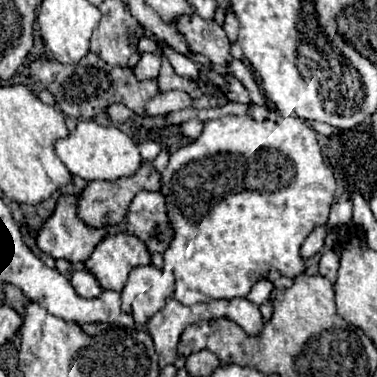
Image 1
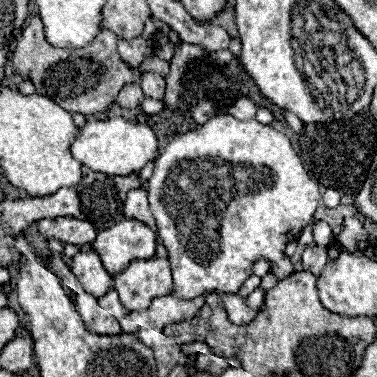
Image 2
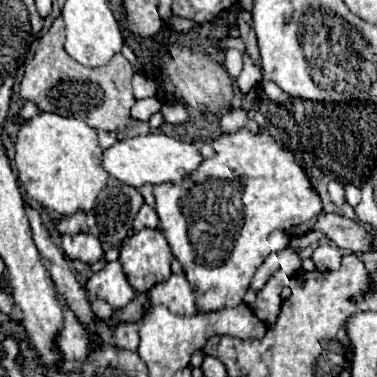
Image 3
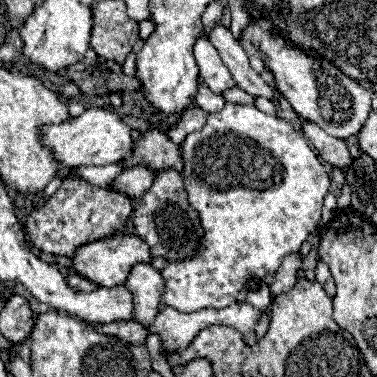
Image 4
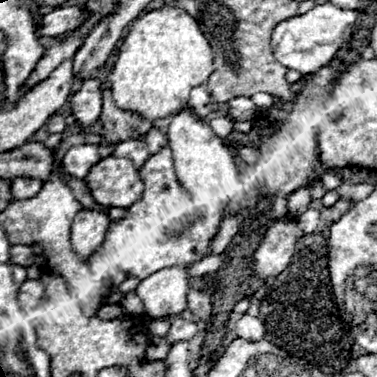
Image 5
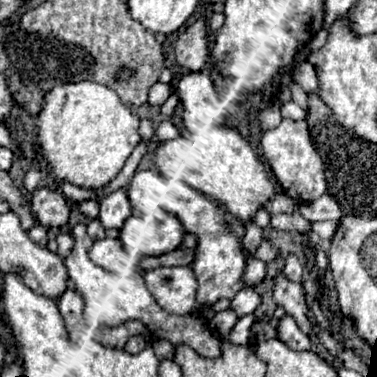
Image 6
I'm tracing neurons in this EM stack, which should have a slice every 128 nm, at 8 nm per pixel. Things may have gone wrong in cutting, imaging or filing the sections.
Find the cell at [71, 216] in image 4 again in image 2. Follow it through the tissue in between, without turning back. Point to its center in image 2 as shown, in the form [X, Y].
[64, 229]

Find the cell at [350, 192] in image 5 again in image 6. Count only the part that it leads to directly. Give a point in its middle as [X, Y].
[305, 74]

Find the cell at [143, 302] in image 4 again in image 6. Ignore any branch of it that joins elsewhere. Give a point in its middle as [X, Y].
[174, 288]

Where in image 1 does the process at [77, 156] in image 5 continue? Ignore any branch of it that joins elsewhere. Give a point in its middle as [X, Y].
[85, 285]

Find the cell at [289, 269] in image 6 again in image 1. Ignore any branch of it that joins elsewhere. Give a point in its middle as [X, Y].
[330, 263]

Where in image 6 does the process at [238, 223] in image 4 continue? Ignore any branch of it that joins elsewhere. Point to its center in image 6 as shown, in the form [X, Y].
[219, 264]

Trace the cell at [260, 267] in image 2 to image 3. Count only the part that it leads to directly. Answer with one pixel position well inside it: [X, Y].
[278, 240]

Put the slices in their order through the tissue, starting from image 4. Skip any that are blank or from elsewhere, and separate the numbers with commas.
4, 1, 2, 3, 5, 6

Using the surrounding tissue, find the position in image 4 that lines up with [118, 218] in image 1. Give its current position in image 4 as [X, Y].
[127, 215]

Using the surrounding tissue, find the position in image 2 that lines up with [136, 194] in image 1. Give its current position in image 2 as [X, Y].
[134, 181]

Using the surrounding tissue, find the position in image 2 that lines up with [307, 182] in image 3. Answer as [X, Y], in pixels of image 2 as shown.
[297, 184]

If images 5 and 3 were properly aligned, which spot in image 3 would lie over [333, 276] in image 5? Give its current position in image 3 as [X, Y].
[317, 84]

